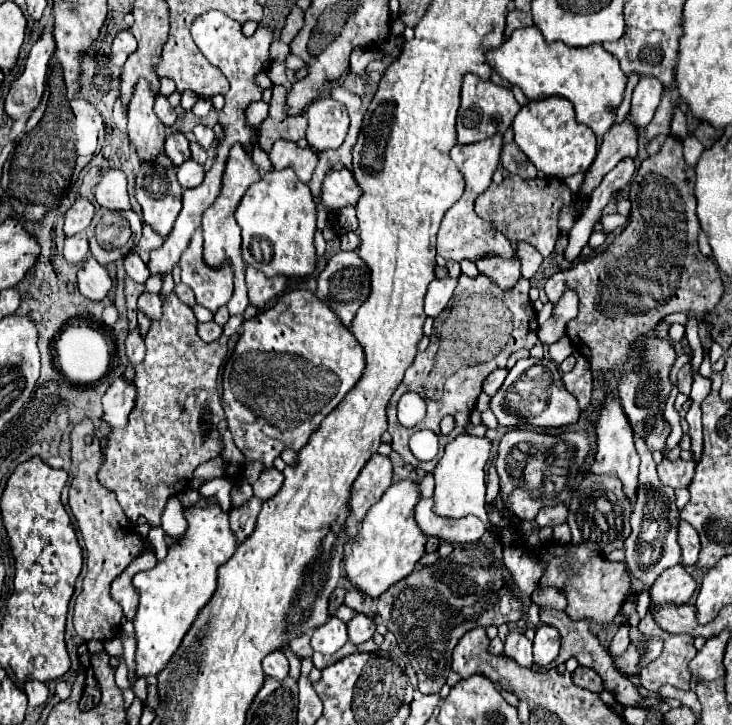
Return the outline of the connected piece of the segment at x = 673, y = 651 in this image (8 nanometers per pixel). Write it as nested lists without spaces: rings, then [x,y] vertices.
[[[646,614],[646,618],[640,620],[638,630],[648,638],[660,638],[664,642],[662,654],[640,672],[640,684],[648,692],[658,692],[660,686],[664,684],[672,684],[674,688],[688,692],[690,690],[688,662],[696,656],[694,638],[686,634],[684,636],[666,634],[662,628],[656,626],[650,614]]]

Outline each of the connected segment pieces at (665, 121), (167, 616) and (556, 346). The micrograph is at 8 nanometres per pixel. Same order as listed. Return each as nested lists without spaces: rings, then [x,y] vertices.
[[[676,88],[672,90],[666,90],[662,94],[662,102],[652,118],[652,122],[646,126],[644,130],[644,138],[646,140],[652,140],[660,134],[668,134],[670,132],[670,118],[672,118],[672,108],[674,108],[674,102],[678,102],[678,92]]]
[[[214,496],[206,498],[204,506],[196,504],[186,508],[184,518],[188,522],[188,530],[168,548],[168,556],[152,570],[138,572],[132,578],[134,588],[140,594],[140,604],[134,618],[138,644],[136,676],[156,676],[168,664],[196,614],[212,598],[216,590],[216,570],[234,554],[238,544],[234,532],[230,530],[230,512],[224,512]]]
[[[568,336],[560,338],[558,342],[554,342],[554,344],[550,346],[550,358],[552,358],[556,364],[562,364],[562,360],[568,358],[570,354],[574,354],[574,346],[572,346],[572,342],[570,342]]]

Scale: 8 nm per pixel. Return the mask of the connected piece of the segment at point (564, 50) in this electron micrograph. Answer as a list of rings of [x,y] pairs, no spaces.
[[[528,26],[514,30],[502,46],[488,50],[486,58],[492,70],[518,86],[528,100],[564,96],[574,104],[576,120],[592,128],[598,138],[612,128],[614,112],[622,102],[622,92],[626,88],[626,74],[620,70],[618,60],[600,44],[584,48],[570,48],[564,42],[546,44],[540,30],[536,26]]]

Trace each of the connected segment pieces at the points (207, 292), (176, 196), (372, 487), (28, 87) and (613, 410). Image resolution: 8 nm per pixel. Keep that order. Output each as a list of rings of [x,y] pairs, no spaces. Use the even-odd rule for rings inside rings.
[[[202,228],[194,232],[188,250],[182,254],[180,268],[182,282],[192,288],[196,302],[212,314],[230,300],[234,292],[234,270],[228,262],[218,268],[206,266],[202,256]]]
[[[160,154],[160,158],[144,164],[136,176],[136,200],[142,206],[142,218],[148,226],[152,226],[154,232],[158,232],[162,238],[166,238],[176,222],[176,216],[180,212],[180,200],[182,200],[182,188],[176,180],[176,166],[170,162],[166,154]]]
[[[372,454],[366,466],[362,468],[362,474],[358,474],[354,486],[352,486],[352,516],[346,522],[346,534],[356,536],[358,522],[364,520],[366,512],[382,498],[382,494],[392,484],[392,462],[388,456]]]
[[[52,26],[44,28],[42,38],[32,46],[26,68],[22,76],[12,84],[4,110],[8,118],[12,120],[26,120],[42,100],[44,86],[46,86],[46,72],[48,72],[48,60],[54,52],[54,38],[52,38]]]
[[[606,400],[606,406],[598,420],[596,436],[598,436],[598,452],[592,464],[592,472],[594,474],[614,474],[622,482],[622,490],[626,498],[634,504],[634,494],[638,492],[640,458],[634,448],[634,432],[630,430],[630,422],[626,422],[626,416],[622,414],[622,406],[618,400]]]

